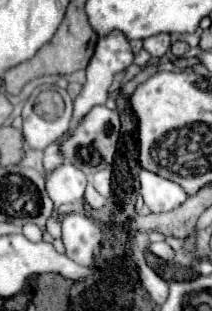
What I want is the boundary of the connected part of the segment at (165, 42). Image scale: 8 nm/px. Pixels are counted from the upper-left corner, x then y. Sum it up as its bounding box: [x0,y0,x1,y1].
[144,34,170,58]

